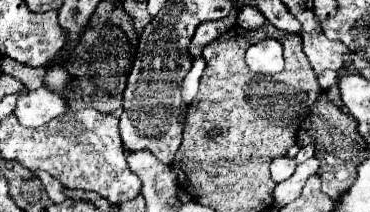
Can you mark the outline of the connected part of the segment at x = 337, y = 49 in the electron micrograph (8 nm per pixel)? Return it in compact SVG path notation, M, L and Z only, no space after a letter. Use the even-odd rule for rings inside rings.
M311 25L311 29L301 29L301 37L303 37L303 53L307 55L313 71L317 75L321 75L325 69L331 71L341 71L345 65L349 65L353 61L353 53L349 49L345 49L345 45L341 43L321 43L323 37L307 37L307 35L321 35L321 27Z

